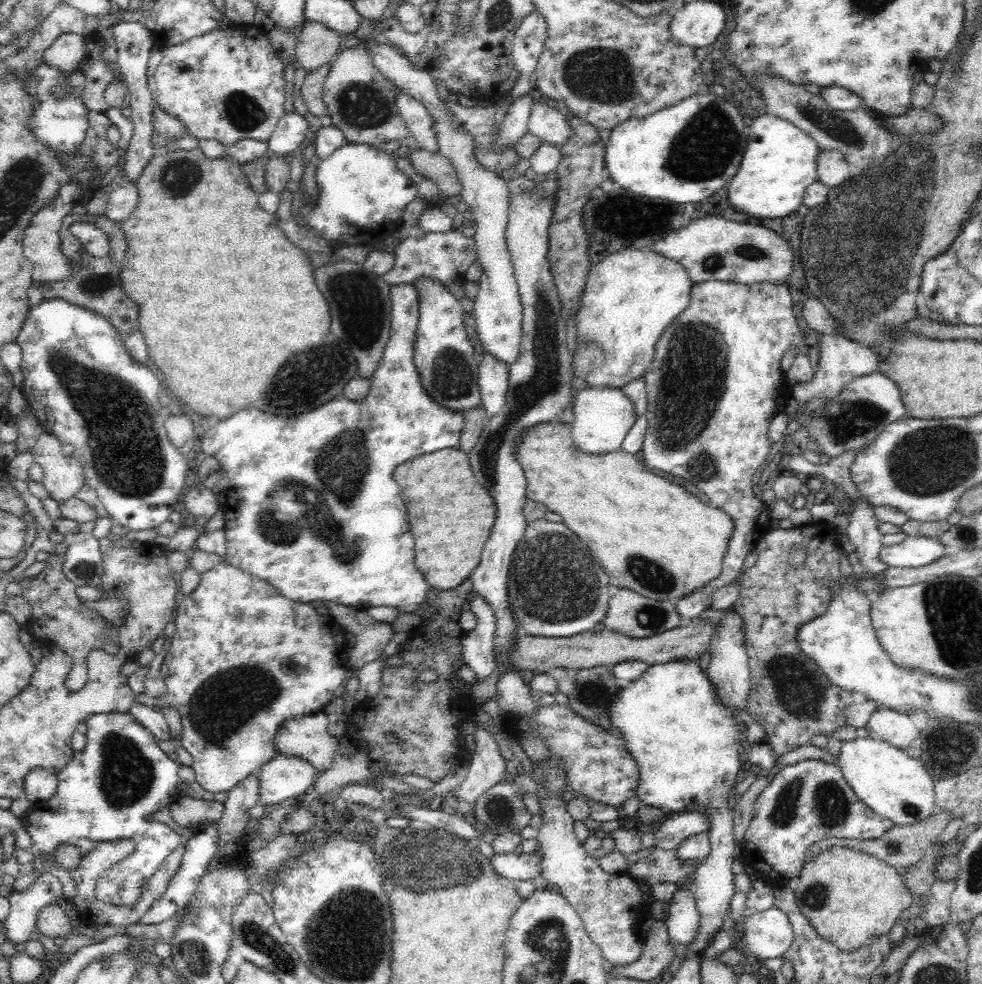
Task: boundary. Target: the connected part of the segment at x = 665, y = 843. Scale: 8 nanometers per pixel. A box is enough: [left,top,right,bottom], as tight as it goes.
[655,811,708,850]

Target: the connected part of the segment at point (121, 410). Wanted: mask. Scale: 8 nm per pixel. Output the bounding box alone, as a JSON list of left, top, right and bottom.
[16,297,190,532]

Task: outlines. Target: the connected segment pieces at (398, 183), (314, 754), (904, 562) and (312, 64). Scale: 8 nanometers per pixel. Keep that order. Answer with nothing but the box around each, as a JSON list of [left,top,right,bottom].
[[302,142,418,251],[272,711,339,776],[878,535,944,568],[295,22,342,72]]

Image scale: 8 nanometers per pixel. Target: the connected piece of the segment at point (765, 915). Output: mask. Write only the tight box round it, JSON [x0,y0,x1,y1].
[741,906,793,961]

